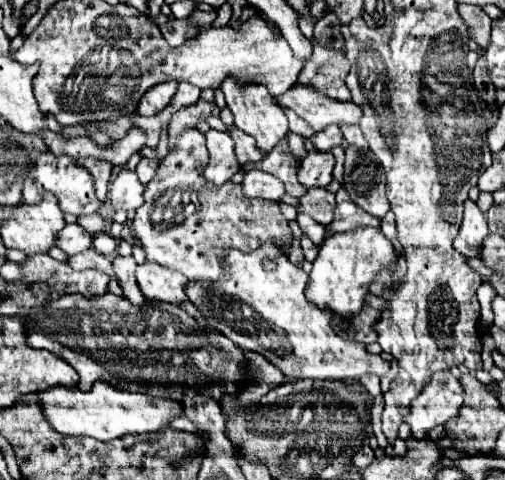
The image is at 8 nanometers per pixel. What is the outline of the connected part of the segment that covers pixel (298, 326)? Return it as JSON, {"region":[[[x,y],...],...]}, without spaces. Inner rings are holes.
{"region":[[[264,243],[252,253],[242,253],[238,249],[230,249],[230,253],[224,259],[222,265],[224,273],[220,279],[214,281],[188,281],[186,295],[188,301],[206,317],[208,325],[232,339],[240,349],[254,351],[264,355],[270,363],[274,363],[286,377],[290,379],[360,379],[366,373],[384,375],[390,371],[390,363],[384,361],[380,355],[372,355],[366,351],[362,343],[356,341],[344,341],[342,335],[338,335],[330,327],[332,313],[330,309],[320,309],[312,301],[306,299],[304,291],[308,285],[308,275],[294,265],[278,245]],[[262,259],[270,259],[276,263],[274,271],[266,271],[262,265]]]}

